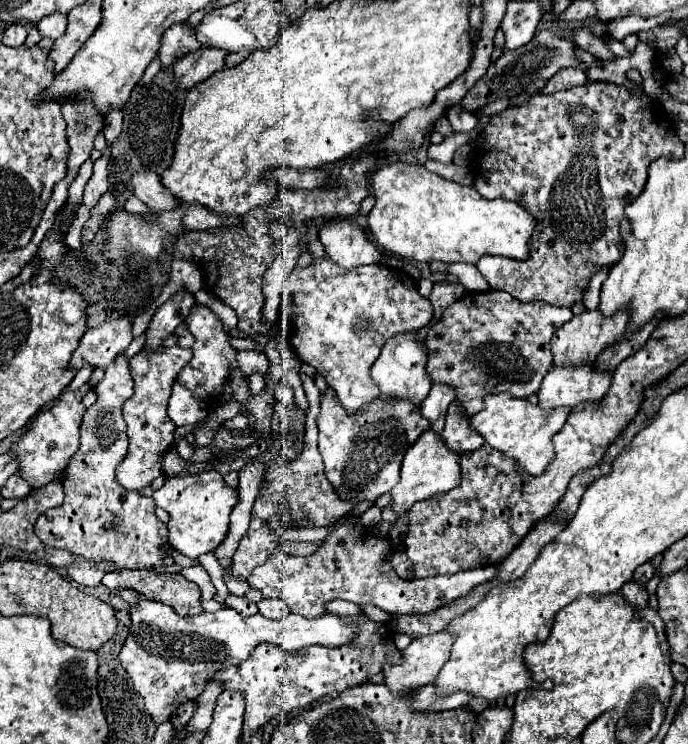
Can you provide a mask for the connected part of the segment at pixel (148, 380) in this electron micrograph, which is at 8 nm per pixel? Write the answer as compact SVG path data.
M179 345L161 347L161 351L157 351L157 355L149 355L149 359L137 353L129 361L131 375L135 381L135 393L123 405L129 451L123 463L117 467L117 481L127 491L141 491L161 475L161 455L173 447L173 433L175 433L175 423L167 415L167 403L169 403L171 387L175 383L177 373L189 361L191 361L191 349L183 349Z

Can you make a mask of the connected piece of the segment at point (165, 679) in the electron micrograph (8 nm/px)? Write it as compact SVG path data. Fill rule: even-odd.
M137 593L137 607L131 607L131 629L129 637L119 653L123 669L129 673L133 687L145 699L145 709L155 725L171 719L173 711L189 701L197 699L205 683L215 671L227 669L247 659L247 655L259 643L275 643L285 651L299 651L307 645L339 647L353 639L355 627L345 623L341 617L325 613L317 619L305 619L301 615L289 613L285 619L267 619L261 613L243 617L231 607L219 609L215 613L203 611L199 615L181 617L173 607L147 599Z

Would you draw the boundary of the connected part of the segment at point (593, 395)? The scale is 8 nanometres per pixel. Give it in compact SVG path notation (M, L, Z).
M551 367L537 397L541 409L577 407L583 401L599 401L611 385L611 375L597 375L593 367L573 371L573 367Z

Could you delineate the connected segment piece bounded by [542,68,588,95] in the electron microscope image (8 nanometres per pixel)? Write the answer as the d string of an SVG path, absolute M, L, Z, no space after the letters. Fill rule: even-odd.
M573 68L561 69L547 83L542 90L543 94L553 94L560 90L567 90L574 86L585 85L588 82L583 71Z

